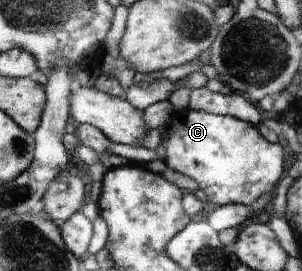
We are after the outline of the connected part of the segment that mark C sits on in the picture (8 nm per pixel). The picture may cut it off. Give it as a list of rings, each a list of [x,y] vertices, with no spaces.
[[[182,109],[158,127],[161,151],[167,167],[186,175],[206,193],[208,206],[250,205],[248,199],[258,199],[262,193],[274,191],[284,175],[284,149],[270,143],[250,122],[211,114],[207,111]]]

